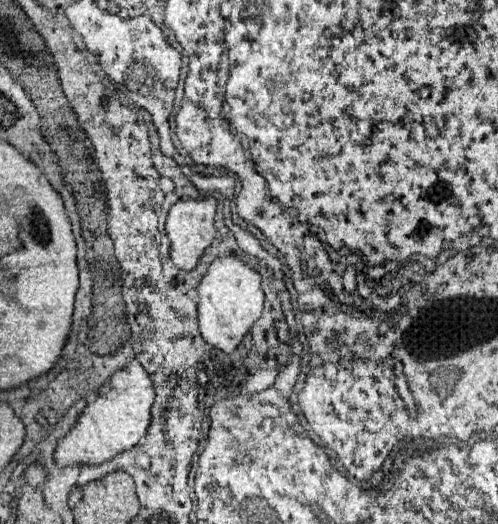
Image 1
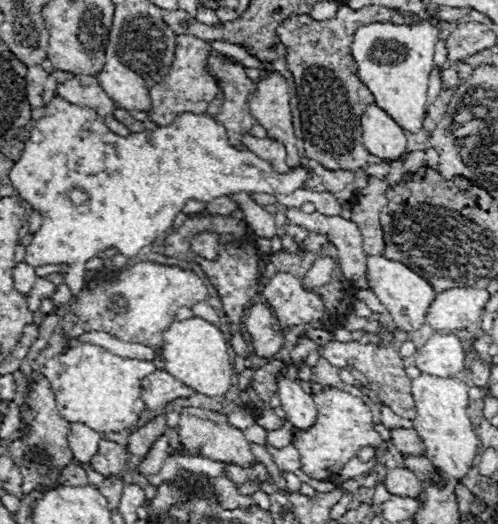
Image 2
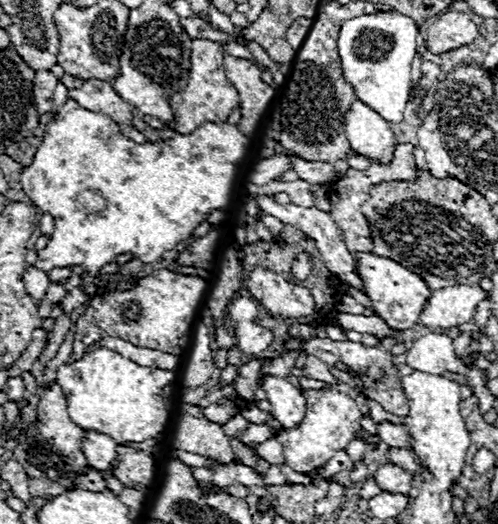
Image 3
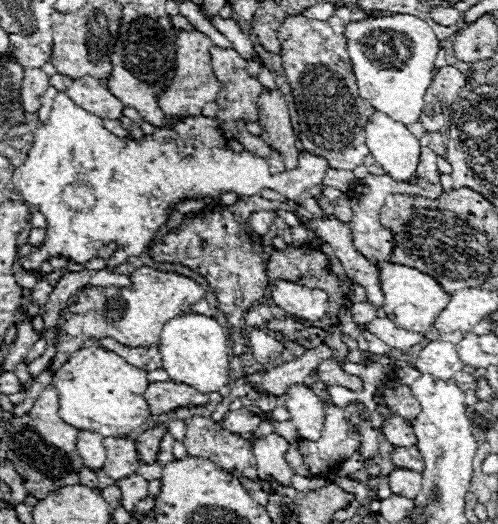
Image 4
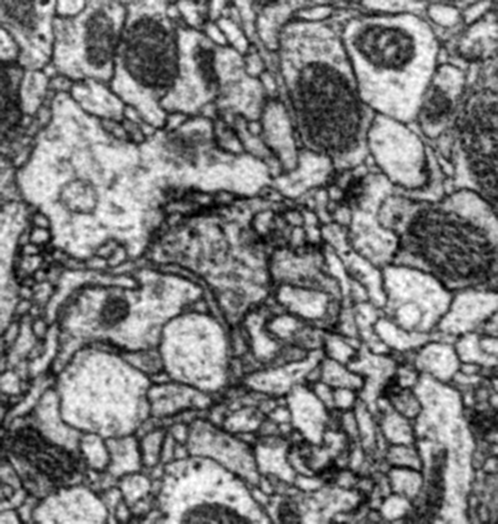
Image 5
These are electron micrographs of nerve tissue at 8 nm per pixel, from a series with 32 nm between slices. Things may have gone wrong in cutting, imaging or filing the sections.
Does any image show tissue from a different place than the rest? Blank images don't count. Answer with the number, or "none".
1

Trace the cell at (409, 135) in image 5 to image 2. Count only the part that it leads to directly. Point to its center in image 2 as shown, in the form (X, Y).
(384, 139)

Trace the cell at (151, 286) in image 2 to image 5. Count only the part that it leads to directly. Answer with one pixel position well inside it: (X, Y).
(132, 320)

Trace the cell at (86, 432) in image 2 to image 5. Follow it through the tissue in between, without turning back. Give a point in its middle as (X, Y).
(96, 453)

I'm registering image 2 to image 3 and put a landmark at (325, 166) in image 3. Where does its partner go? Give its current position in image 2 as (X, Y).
(347, 174)

